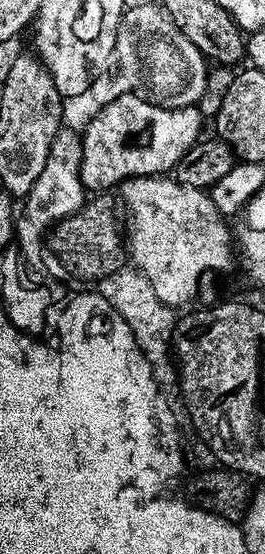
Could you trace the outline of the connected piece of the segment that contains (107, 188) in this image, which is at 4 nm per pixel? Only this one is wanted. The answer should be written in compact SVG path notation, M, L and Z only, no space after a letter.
M125 92L114 98L90 123L86 131L81 131L82 159L80 160L80 180L90 192L110 192L121 187L128 178L153 178L173 171L180 159L200 141L202 134L202 114L198 106L185 106L182 110L160 108L146 102L140 95Z

